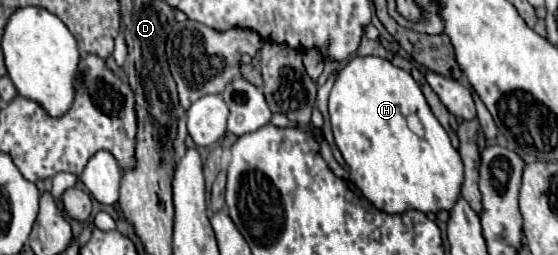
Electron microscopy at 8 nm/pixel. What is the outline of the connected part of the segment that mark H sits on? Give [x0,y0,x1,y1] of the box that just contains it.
[329,56,463,214]

